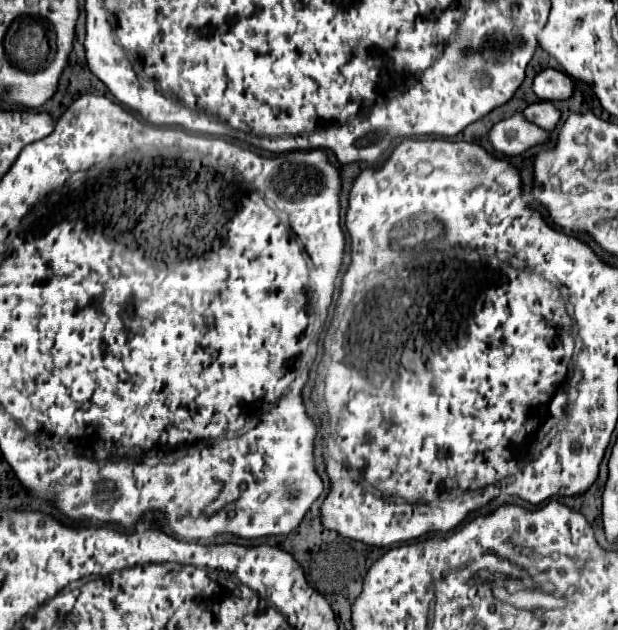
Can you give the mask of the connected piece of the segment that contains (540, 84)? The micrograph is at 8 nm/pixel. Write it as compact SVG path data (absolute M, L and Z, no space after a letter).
M547 68L535 76L533 92L541 100L567 100L573 94L573 80L559 70Z

